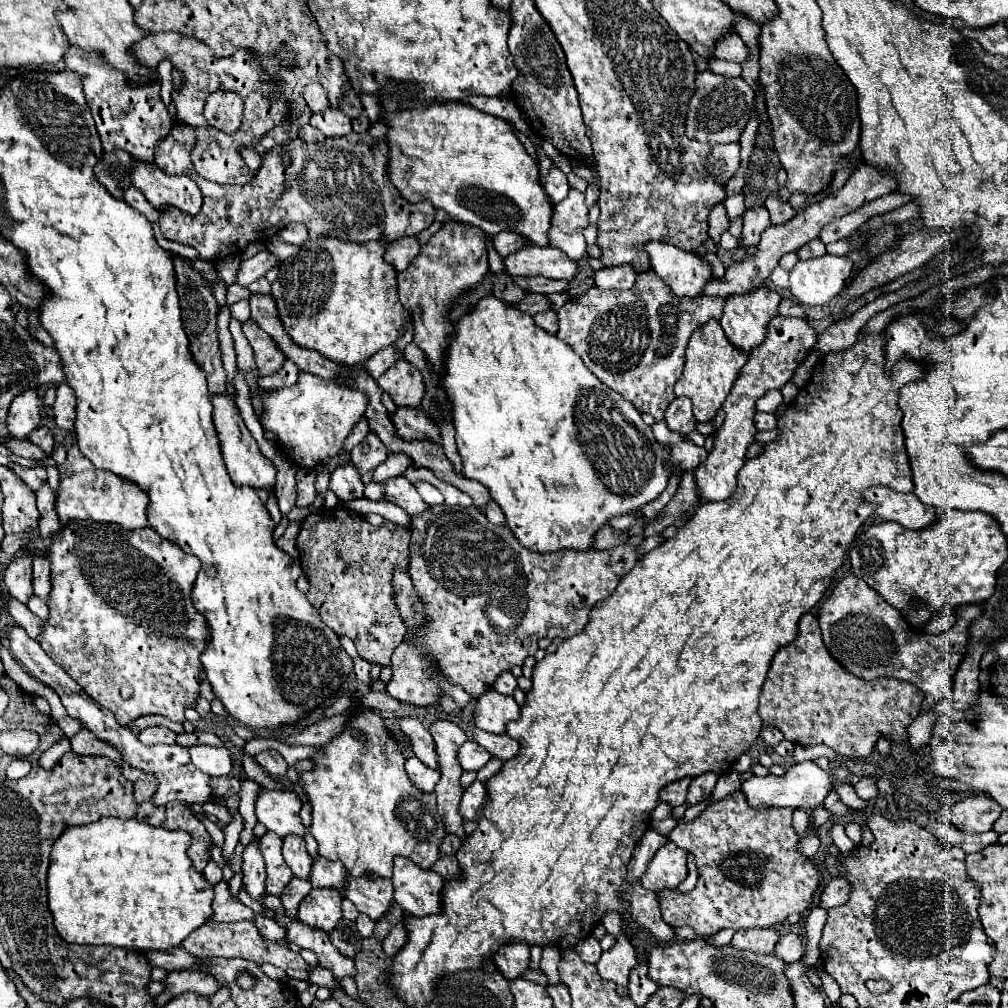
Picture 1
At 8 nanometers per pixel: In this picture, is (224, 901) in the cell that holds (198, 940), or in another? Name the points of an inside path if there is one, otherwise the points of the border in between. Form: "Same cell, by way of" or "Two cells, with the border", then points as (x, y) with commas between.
Two cells, with the border (208, 922), (230, 923), (244, 920), (255, 920)

